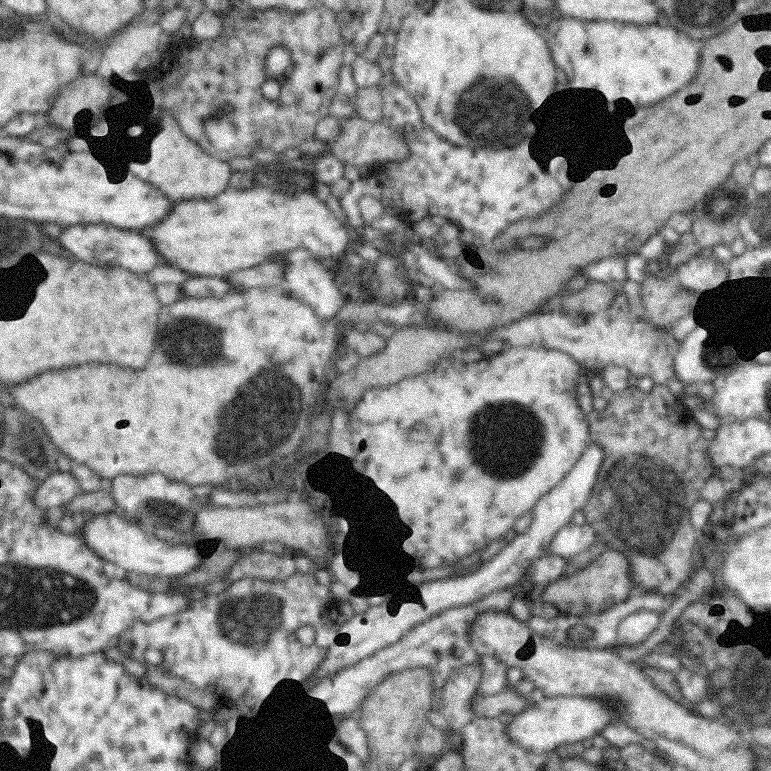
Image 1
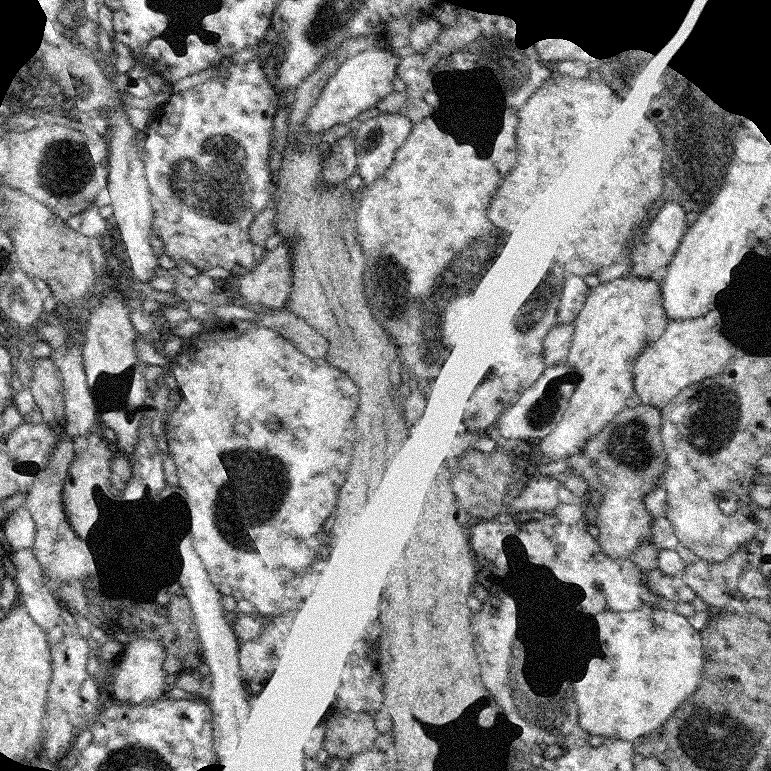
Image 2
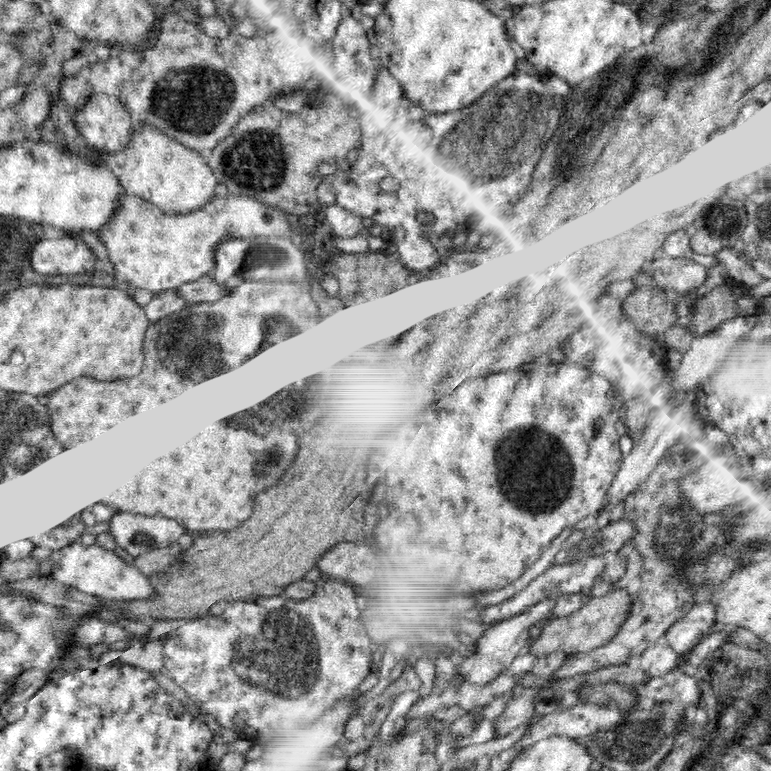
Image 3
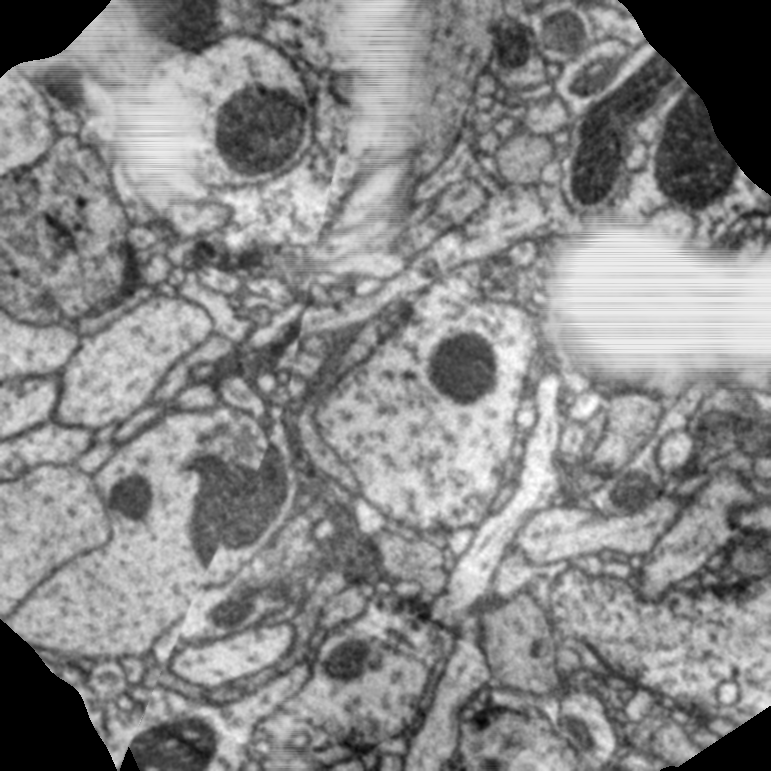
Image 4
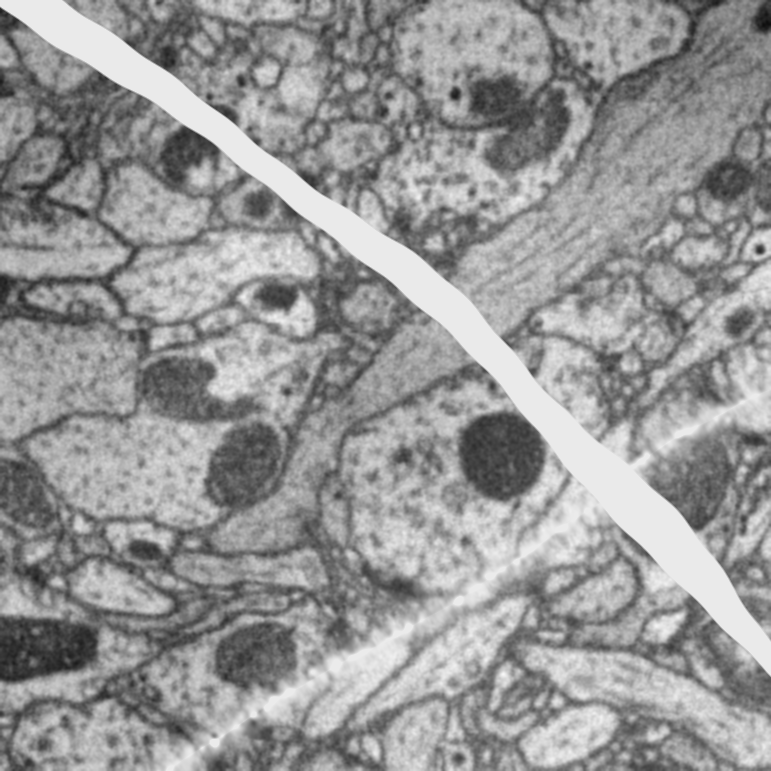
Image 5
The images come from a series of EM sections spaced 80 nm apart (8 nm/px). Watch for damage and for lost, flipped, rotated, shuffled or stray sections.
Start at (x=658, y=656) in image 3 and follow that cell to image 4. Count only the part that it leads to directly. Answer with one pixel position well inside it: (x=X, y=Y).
(x=673, y=452)

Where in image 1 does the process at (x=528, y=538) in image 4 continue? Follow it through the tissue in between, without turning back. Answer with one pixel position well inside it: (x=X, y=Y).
(x=709, y=750)

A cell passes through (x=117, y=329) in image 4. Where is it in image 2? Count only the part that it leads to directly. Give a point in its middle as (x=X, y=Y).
(x=619, y=319)

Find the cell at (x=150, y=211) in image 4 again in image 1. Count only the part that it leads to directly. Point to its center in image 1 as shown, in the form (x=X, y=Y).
(x=344, y=106)

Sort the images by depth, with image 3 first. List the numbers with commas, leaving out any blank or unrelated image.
3, 2, 5, 1, 4

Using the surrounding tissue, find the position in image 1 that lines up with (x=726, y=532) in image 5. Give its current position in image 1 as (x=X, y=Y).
(x=680, y=567)

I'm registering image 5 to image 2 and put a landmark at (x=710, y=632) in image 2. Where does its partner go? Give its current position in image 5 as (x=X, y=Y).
(x=390, y=13)

